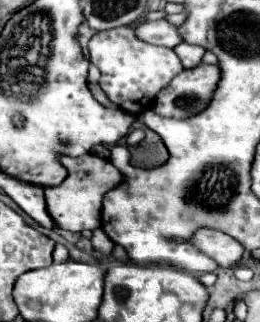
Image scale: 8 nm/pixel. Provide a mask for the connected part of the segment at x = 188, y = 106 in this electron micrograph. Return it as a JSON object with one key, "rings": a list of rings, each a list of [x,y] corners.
{"rings":[[[200,64],[192,70],[182,70],[168,88],[160,90],[152,110],[166,118],[190,118],[200,114],[212,100],[220,82],[216,64]]]}

